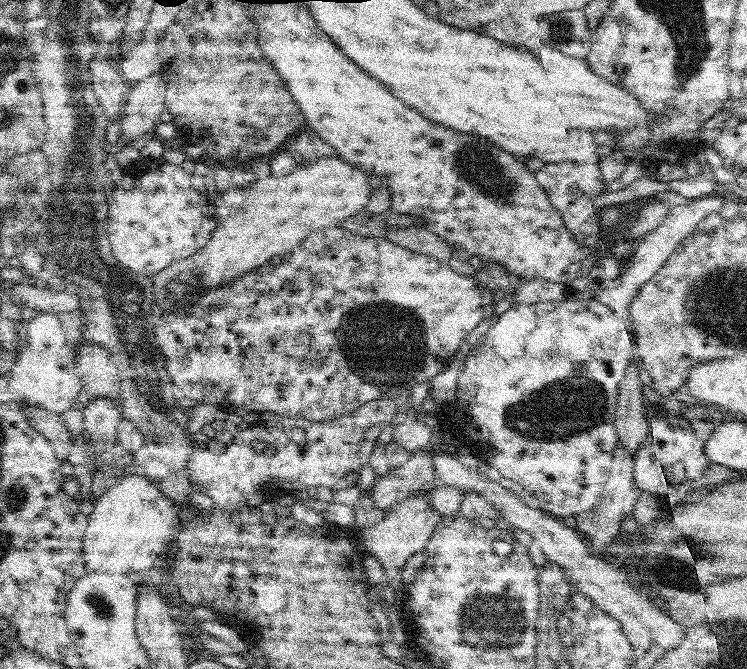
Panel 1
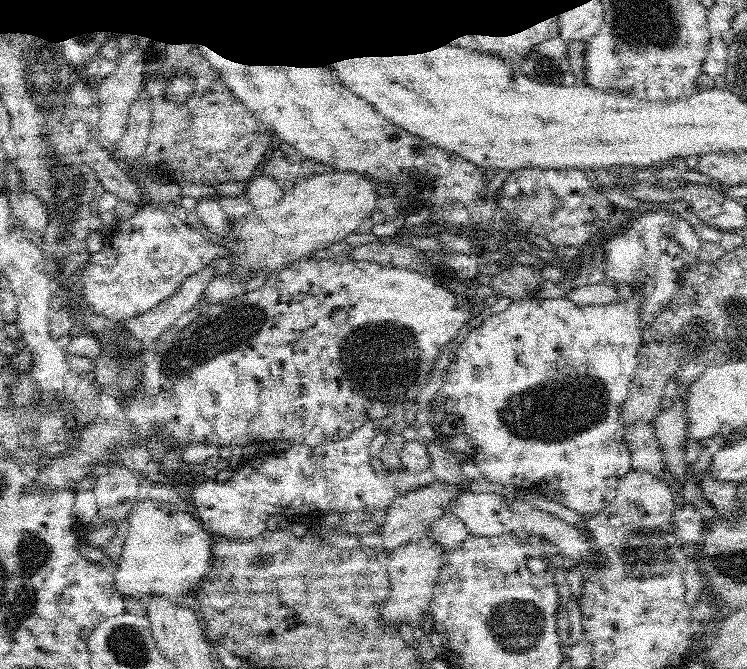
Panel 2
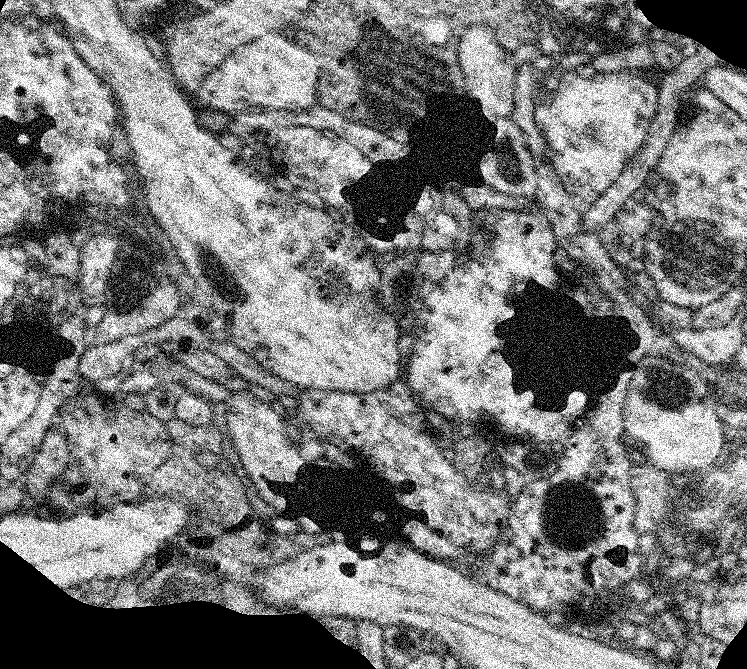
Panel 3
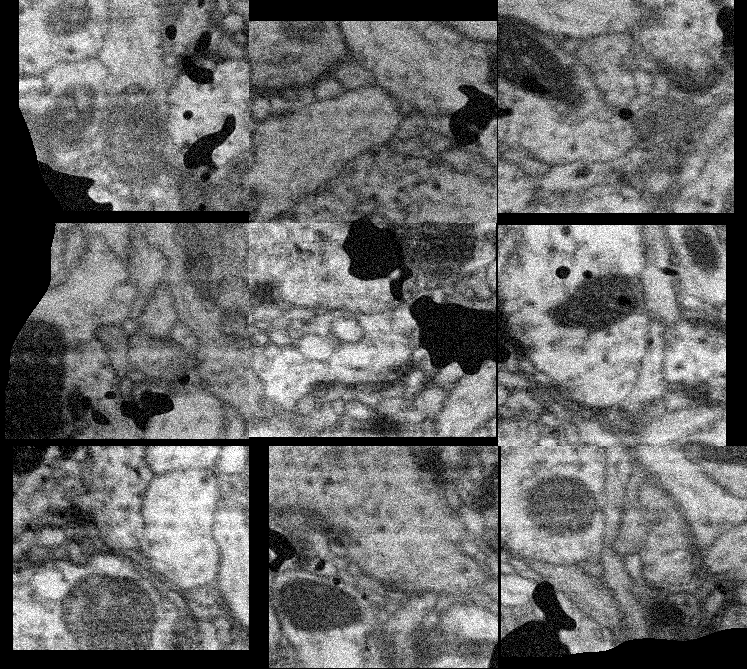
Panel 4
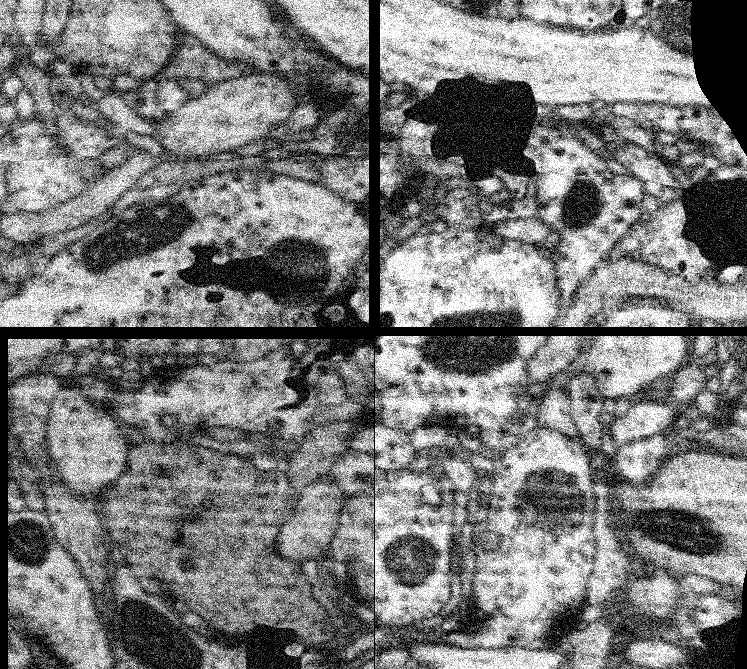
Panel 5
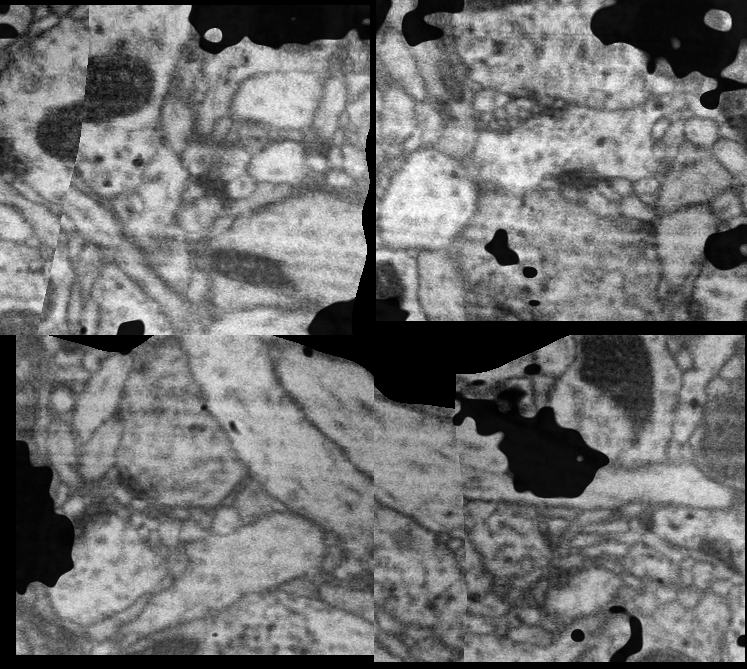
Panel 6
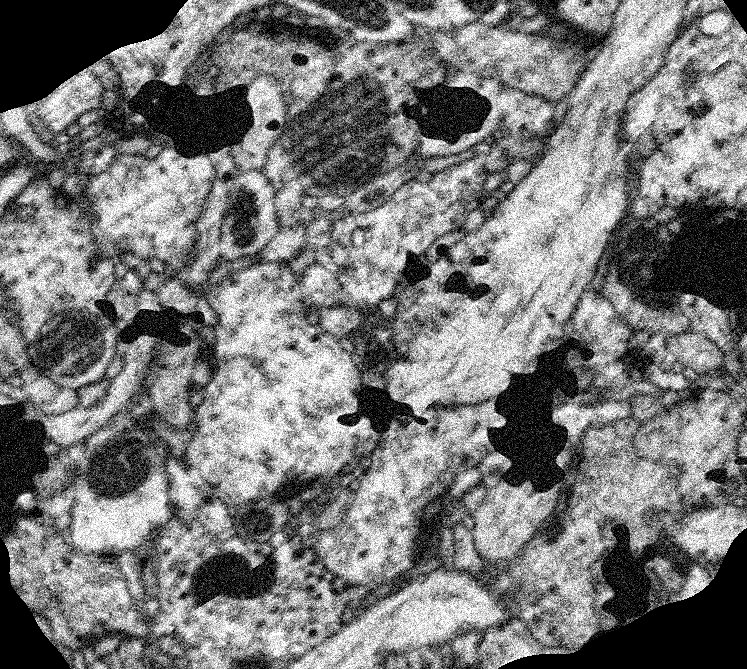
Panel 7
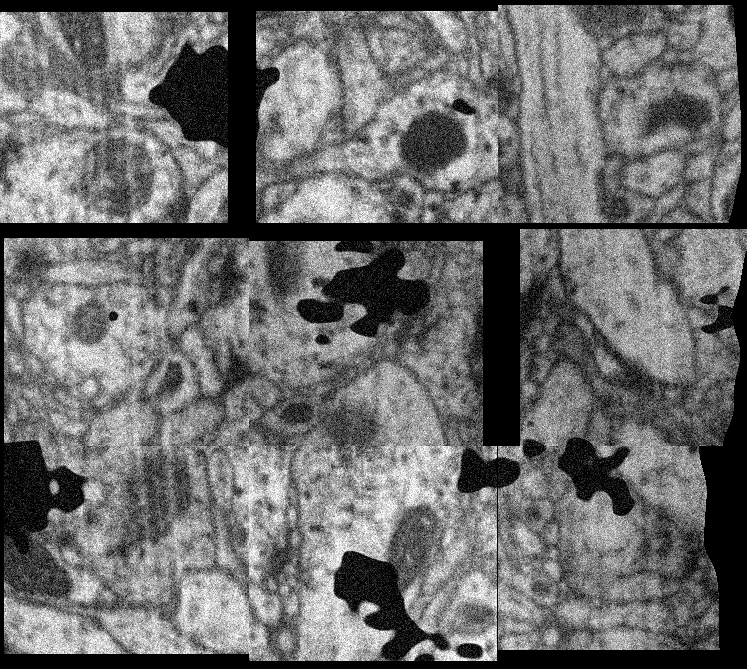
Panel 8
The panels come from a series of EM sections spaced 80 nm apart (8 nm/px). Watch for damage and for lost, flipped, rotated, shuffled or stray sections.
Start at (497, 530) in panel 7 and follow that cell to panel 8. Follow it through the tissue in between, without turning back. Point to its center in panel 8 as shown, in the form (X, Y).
(554, 425)

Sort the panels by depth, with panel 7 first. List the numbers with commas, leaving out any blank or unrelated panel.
7, 3, 8, 5, 2, 6, 1, 4

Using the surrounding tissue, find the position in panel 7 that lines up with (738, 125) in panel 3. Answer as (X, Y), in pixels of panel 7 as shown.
(14, 219)

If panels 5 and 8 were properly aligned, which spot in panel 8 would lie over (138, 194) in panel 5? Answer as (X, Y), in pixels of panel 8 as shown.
(448, 554)

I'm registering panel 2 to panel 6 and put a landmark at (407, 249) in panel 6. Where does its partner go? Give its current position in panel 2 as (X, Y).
(144, 610)

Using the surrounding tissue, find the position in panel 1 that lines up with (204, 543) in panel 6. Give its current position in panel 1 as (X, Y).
(259, 189)

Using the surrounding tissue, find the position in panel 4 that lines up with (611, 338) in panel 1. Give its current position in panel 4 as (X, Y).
(639, 231)

